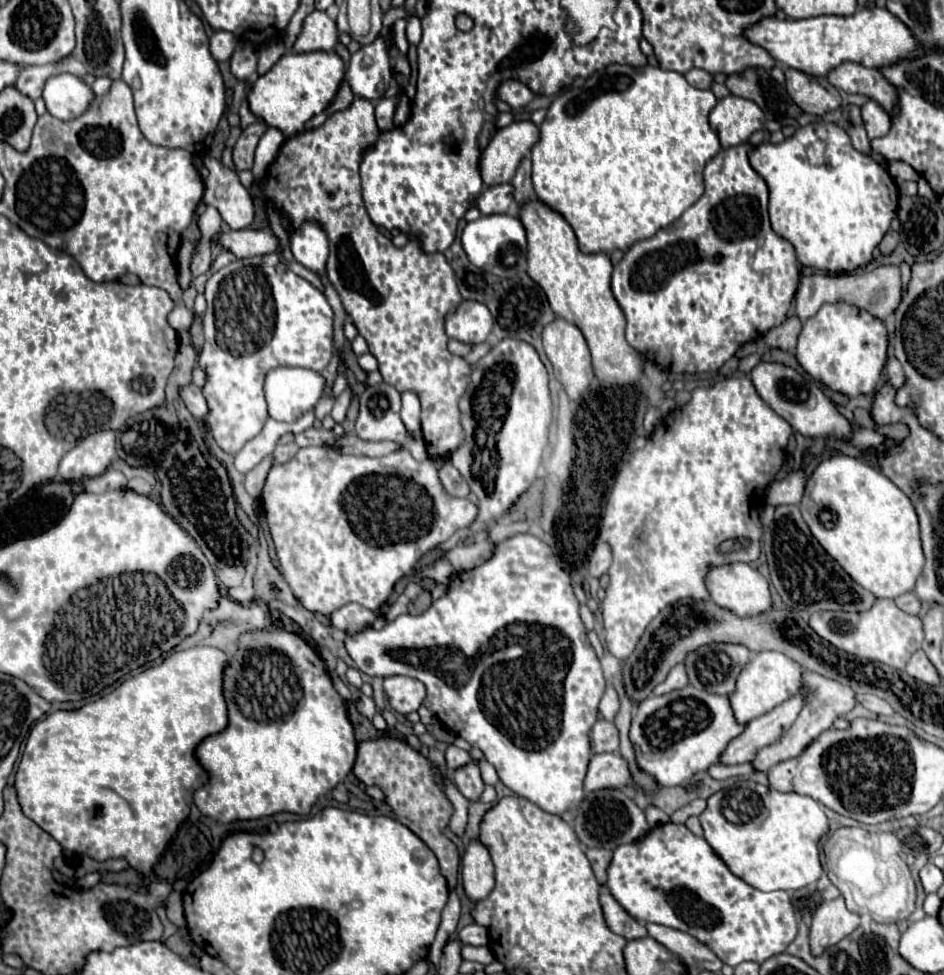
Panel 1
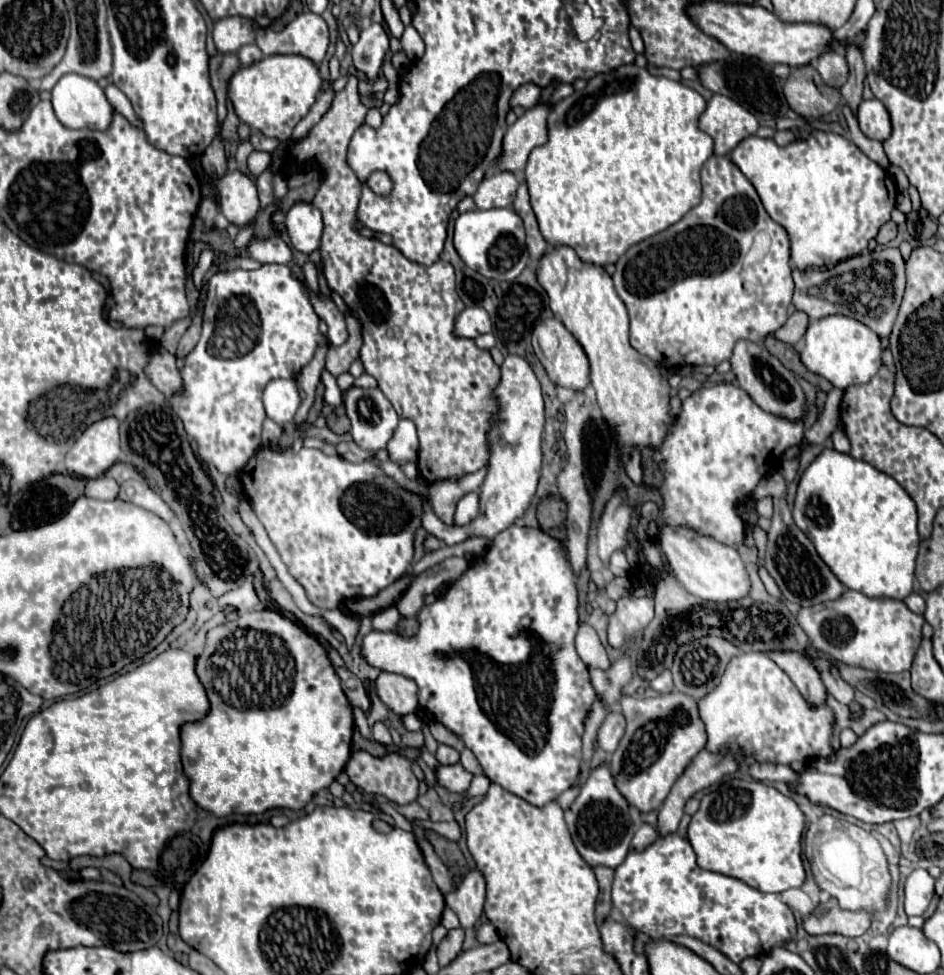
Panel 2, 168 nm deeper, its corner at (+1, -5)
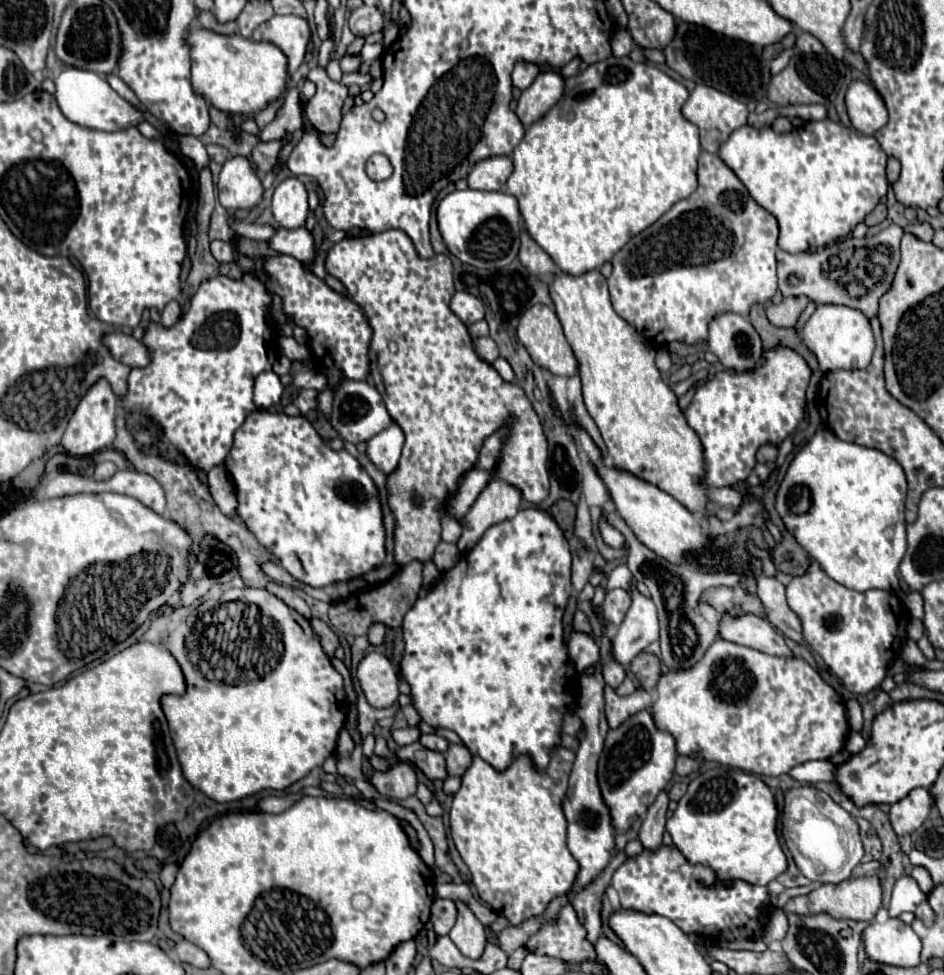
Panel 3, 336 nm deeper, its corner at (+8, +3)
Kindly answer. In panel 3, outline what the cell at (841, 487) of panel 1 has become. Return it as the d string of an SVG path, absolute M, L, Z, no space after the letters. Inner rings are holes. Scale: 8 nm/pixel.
M820 429L790 463L776 495L776 509L786 529L834 581L854 591L900 591L898 565L906 553L904 499L906 475L896 459L878 449L840 441L832 431Z

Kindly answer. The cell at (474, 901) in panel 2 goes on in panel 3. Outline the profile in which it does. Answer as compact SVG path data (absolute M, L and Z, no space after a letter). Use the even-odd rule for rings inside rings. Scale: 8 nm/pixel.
M456 901L456 909L458 909L458 919L456 925L450 931L450 939L454 941L454 945L470 959L478 959L488 943L486 939L486 929L484 925L480 925L480 921L476 919L476 915L468 909L466 903Z

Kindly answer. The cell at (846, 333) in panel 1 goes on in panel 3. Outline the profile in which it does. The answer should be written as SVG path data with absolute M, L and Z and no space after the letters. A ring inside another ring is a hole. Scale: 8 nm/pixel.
M818 305L802 331L804 345L816 355L824 373L836 369L866 369L874 353L874 335L870 321L862 311L844 305Z

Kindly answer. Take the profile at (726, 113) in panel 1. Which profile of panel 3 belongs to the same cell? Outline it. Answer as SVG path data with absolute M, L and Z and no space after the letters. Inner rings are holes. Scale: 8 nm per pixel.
M696 85L696 89L690 93L688 101L682 107L682 115L698 125L700 129L700 143L704 151L718 153L718 147L730 137L730 133L742 125L746 125L748 119L748 107L734 97L728 97L726 93L720 93L718 89L712 89L708 85Z

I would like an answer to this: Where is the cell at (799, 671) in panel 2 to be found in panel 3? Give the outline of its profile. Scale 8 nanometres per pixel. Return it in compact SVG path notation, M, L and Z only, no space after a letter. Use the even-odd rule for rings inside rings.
M724 615L720 619L720 637L768 655L792 657L792 651L786 645L784 637L768 621L754 615Z

